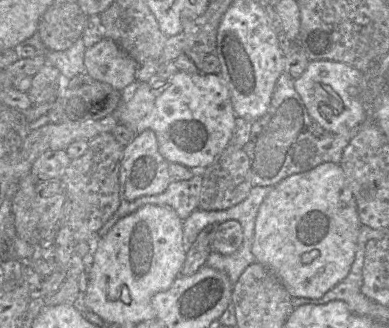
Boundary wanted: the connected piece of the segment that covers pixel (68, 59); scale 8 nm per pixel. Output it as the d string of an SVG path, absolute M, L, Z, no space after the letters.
M37 32L21 44L33 46L36 54L45 56L46 63L57 68L65 78L71 79L76 75L86 72L84 66L86 47L82 37L78 38L71 47L64 51L48 50Z

